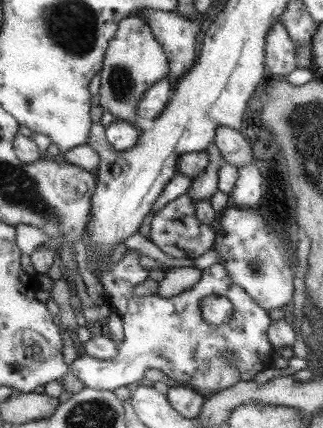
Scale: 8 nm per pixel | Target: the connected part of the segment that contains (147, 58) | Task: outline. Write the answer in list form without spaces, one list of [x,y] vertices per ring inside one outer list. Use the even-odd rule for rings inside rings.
[[[127,16],[117,28],[115,37],[109,42],[106,52],[106,64],[101,75],[101,89],[97,96],[97,104],[104,111],[109,111],[119,121],[133,124],[137,122],[139,101],[154,84],[167,79],[170,74],[170,58],[162,44],[154,36],[151,26],[139,16]]]

